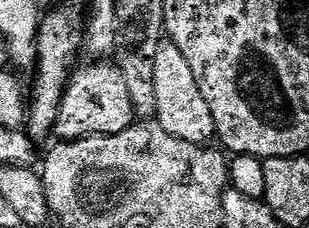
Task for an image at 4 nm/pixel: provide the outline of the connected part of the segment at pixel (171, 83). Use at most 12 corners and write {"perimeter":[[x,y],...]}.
{"perimeter":[[174,42],[154,57],[156,121],[197,146],[215,141],[212,108]]}

